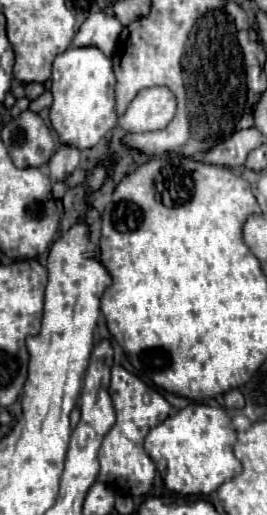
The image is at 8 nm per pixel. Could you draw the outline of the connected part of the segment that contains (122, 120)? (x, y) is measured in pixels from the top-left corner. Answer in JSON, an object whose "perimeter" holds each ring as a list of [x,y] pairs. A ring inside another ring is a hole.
{"perimeter":[[[166,86],[144,88],[130,102],[124,116],[118,118],[118,126],[126,132],[152,132],[162,130],[174,118],[176,100]]]}

